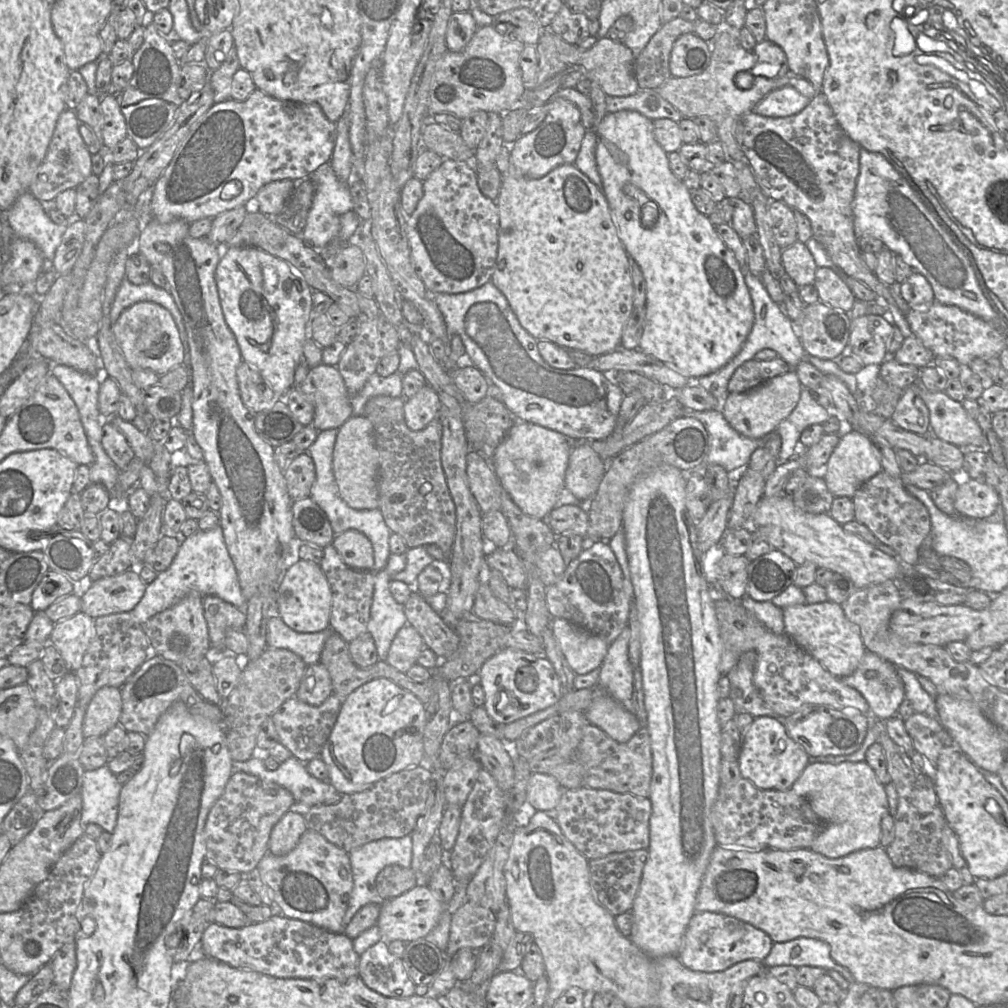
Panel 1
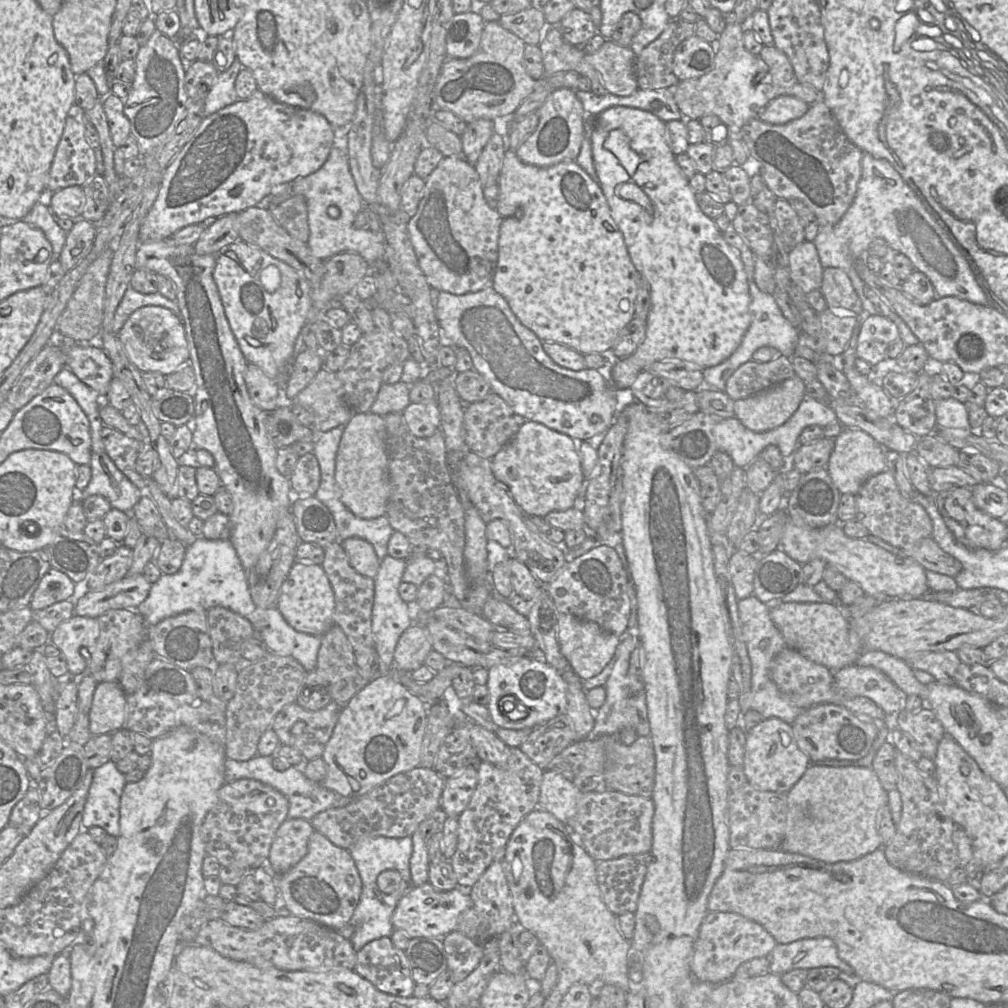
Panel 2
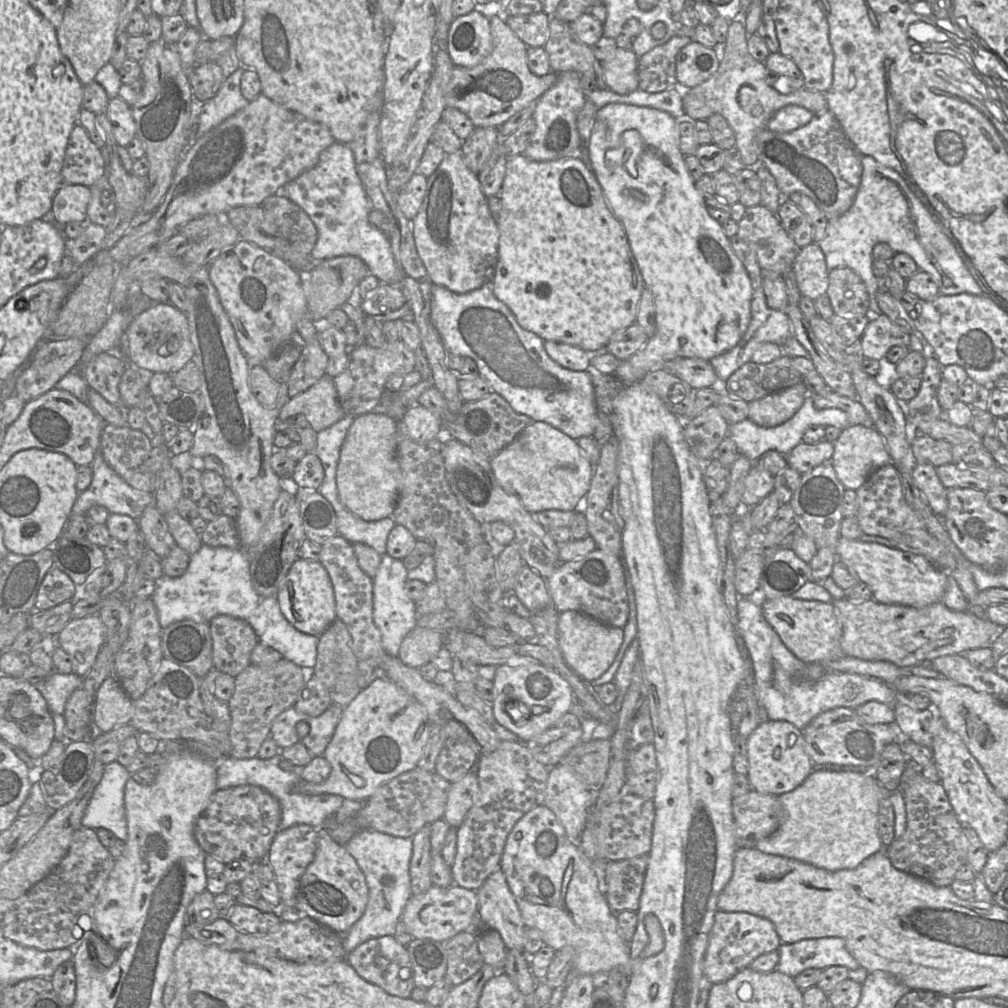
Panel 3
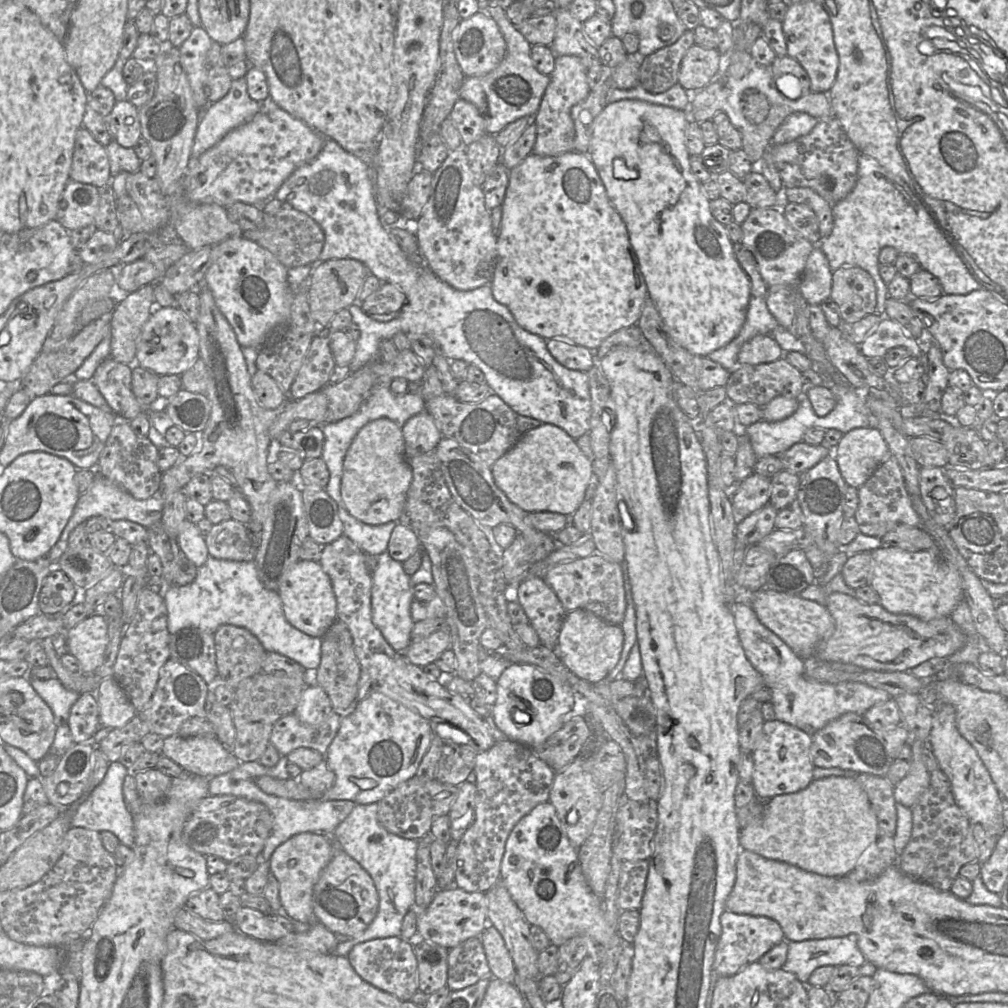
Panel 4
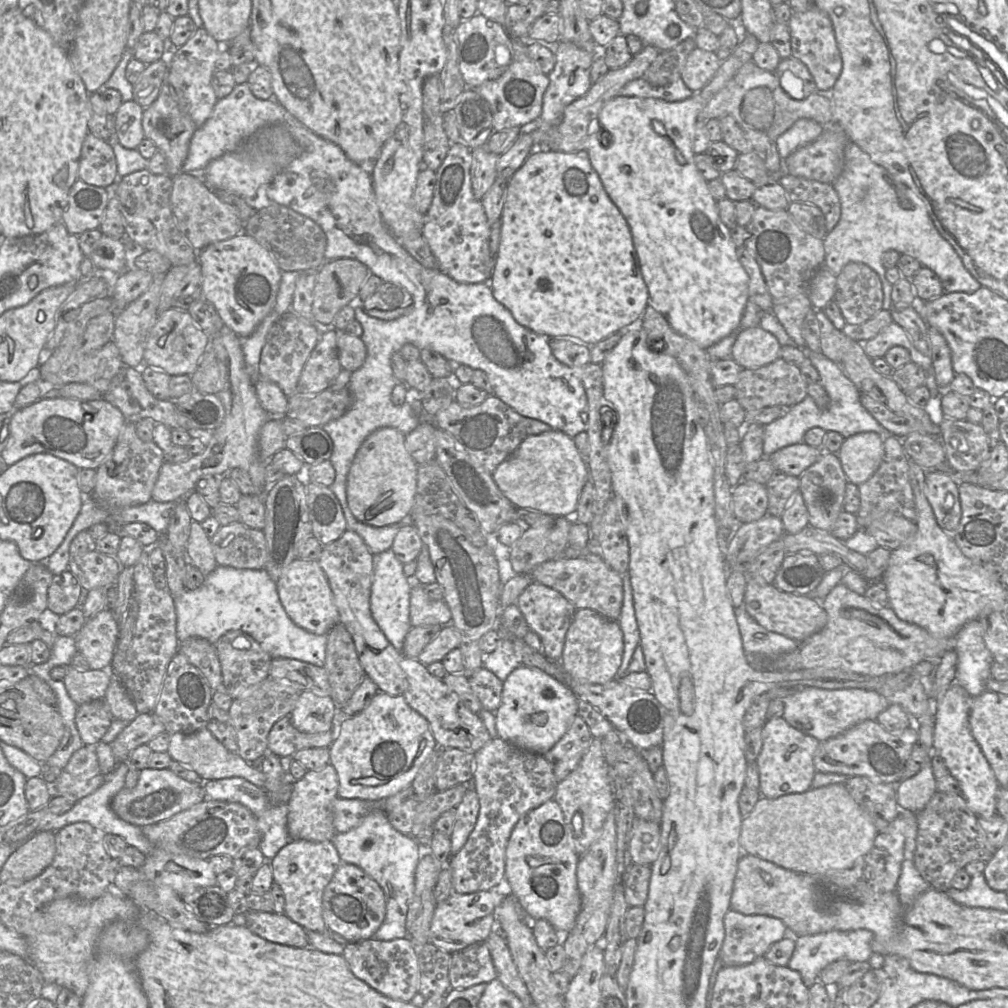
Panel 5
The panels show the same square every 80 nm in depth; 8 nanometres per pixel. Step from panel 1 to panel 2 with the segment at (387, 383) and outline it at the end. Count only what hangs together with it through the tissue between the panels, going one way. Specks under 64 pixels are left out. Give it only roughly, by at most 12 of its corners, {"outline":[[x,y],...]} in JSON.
{"outline":[[383,383],[370,412],[380,416],[404,412],[410,386]]}

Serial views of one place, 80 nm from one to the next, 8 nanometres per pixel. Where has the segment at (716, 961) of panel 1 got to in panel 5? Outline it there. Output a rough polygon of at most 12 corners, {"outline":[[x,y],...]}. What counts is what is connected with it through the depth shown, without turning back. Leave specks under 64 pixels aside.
{"outline":[[724,916],[719,958],[743,966],[790,934],[778,918]]}

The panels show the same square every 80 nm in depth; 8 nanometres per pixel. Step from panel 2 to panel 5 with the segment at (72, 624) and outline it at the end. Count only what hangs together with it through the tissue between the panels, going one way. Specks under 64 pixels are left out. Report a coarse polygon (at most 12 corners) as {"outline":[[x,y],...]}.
{"outline":[[112,610],[85,621],[74,636],[90,669],[108,669],[119,638]]}

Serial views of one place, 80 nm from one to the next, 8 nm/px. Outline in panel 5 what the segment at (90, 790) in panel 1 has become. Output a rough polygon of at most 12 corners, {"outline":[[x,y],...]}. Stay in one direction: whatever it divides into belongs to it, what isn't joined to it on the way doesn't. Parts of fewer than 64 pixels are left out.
{"outline":[[118,762],[103,784],[63,814],[46,815],[36,832],[87,822],[148,855],[153,845],[139,826],[119,818],[113,797],[129,767]]}

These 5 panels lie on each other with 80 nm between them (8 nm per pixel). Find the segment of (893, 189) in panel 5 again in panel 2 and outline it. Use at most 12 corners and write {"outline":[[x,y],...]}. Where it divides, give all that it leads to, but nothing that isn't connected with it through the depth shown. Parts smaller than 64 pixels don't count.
{"outline":[[863,153],[839,222],[813,244],[845,271],[875,239],[937,297],[989,304],[967,258],[887,160]]}

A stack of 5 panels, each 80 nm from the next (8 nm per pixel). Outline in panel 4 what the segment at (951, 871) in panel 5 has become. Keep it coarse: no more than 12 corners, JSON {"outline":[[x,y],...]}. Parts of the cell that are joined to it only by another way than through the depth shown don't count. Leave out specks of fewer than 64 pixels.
{"outline":[[930,786],[896,866],[950,891],[977,862],[972,823],[951,790]]}

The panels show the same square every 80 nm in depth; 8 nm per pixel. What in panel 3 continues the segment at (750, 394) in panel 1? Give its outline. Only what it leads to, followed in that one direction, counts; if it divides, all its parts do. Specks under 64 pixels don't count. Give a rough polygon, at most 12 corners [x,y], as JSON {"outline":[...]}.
{"outline":[[799,382],[748,402],[748,419],[779,426],[800,410],[807,389]]}

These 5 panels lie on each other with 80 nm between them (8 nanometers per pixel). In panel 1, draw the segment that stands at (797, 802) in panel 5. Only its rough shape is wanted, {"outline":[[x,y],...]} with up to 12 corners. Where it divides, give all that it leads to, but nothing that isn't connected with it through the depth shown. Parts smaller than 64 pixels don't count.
{"outline":[[865,760],[807,764],[790,790],[819,819],[810,850],[880,846],[884,785]]}

